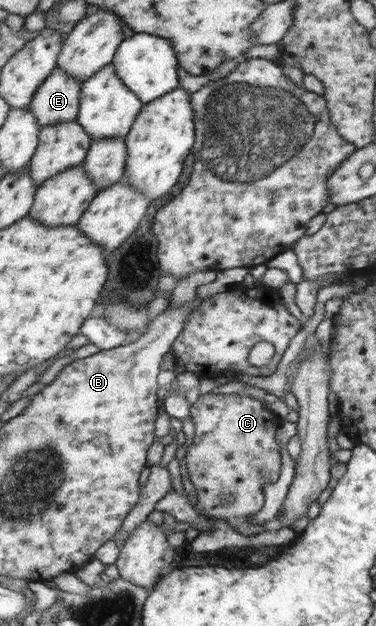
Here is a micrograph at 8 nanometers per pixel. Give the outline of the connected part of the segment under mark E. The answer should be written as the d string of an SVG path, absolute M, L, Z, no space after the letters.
M56 68L52 76L36 91L31 103L32 114L40 126L77 121L81 111L83 82Z

